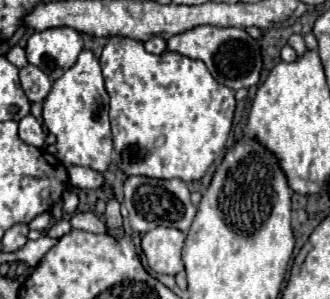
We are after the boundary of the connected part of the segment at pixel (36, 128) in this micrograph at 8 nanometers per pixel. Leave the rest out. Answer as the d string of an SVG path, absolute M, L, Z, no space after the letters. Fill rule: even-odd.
M24 116L24 120L20 120L20 138L30 144L30 146L36 146L36 148L44 148L44 140L46 140L46 134L42 130L42 124L32 116Z

